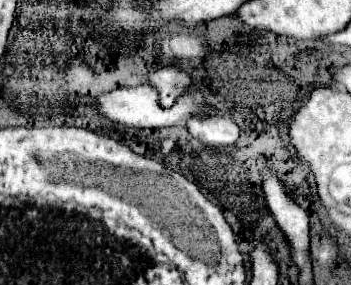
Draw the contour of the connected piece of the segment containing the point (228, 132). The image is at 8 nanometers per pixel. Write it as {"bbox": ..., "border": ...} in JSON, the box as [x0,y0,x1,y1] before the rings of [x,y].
{"bbox":[188,113,240,147],"border":[[[220,113],[206,119],[198,119],[198,117],[188,119],[188,131],[194,139],[214,147],[234,145],[240,135],[238,125],[228,115],[220,115]]]}

